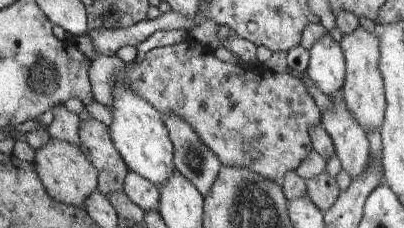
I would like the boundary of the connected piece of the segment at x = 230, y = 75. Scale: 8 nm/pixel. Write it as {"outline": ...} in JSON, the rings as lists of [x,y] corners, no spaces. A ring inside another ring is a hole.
{"outline":[[[192,37],[173,45],[155,47],[137,63],[119,61],[116,55],[98,55],[91,61],[88,74],[92,96],[106,108],[110,109],[110,104],[114,104],[112,86],[116,84],[116,80],[122,78],[132,92],[150,102],[161,115],[172,112],[190,124],[198,138],[218,156],[221,164],[248,168],[278,184],[283,182],[286,171],[297,169],[302,160],[310,154],[310,150],[313,149],[310,129],[321,124],[321,110],[301,78],[285,71],[275,73],[261,66],[232,65],[223,62],[212,50],[202,47]]]}

